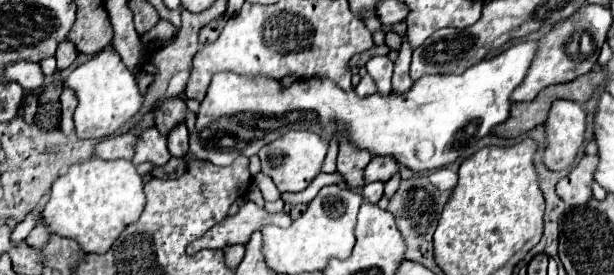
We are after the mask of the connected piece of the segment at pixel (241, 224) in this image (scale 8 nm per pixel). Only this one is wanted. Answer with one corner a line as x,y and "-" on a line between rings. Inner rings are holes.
246,202
236,216
228,216
224,222
210,228
202,238
192,242
188,246
188,254
198,252
200,248
226,248
232,244
246,244
250,240
250,234
266,224
286,228
292,224
292,220
286,212
266,214
264,208
256,206
254,202

